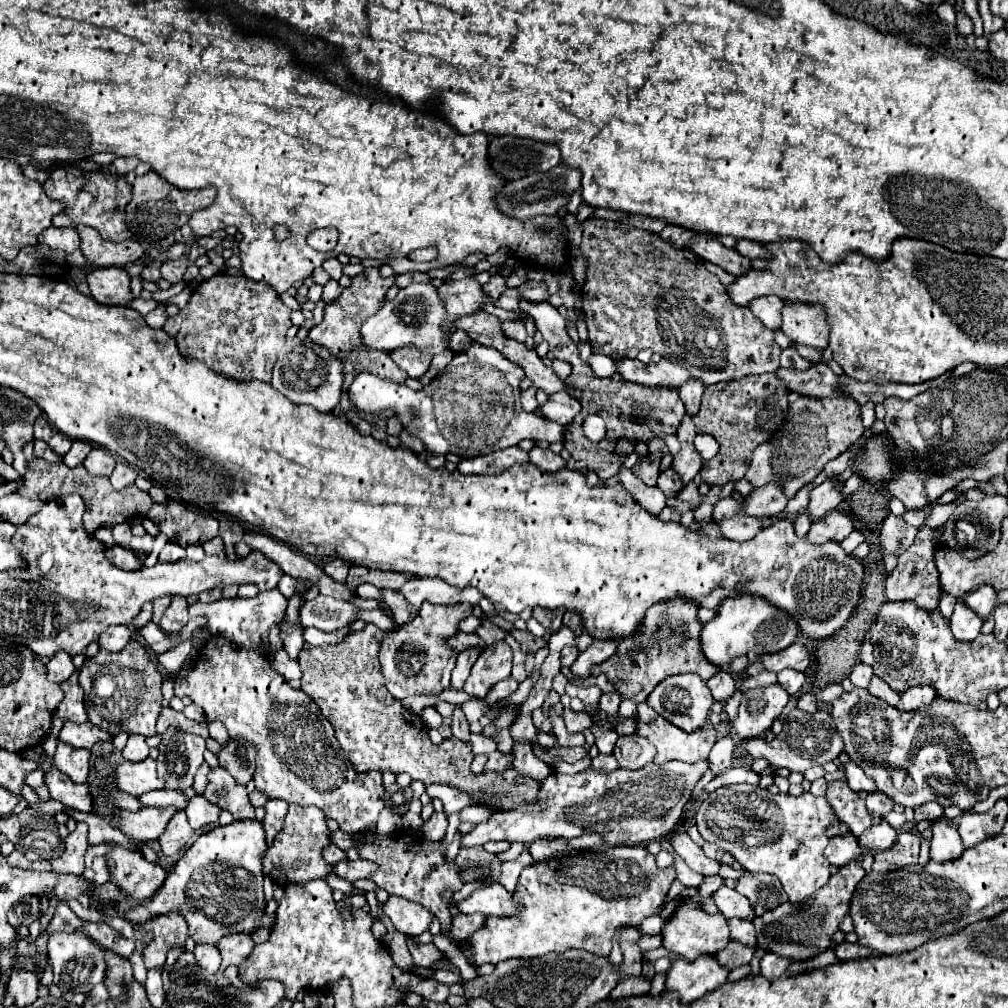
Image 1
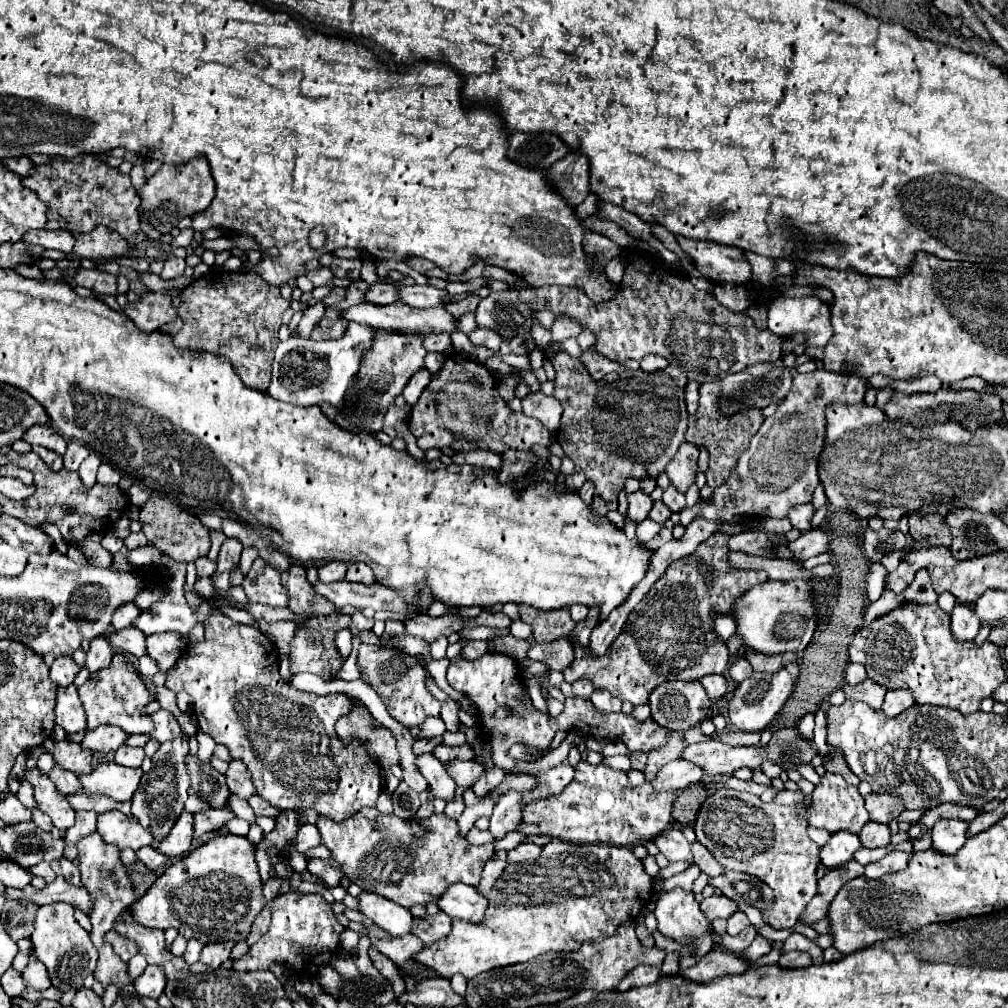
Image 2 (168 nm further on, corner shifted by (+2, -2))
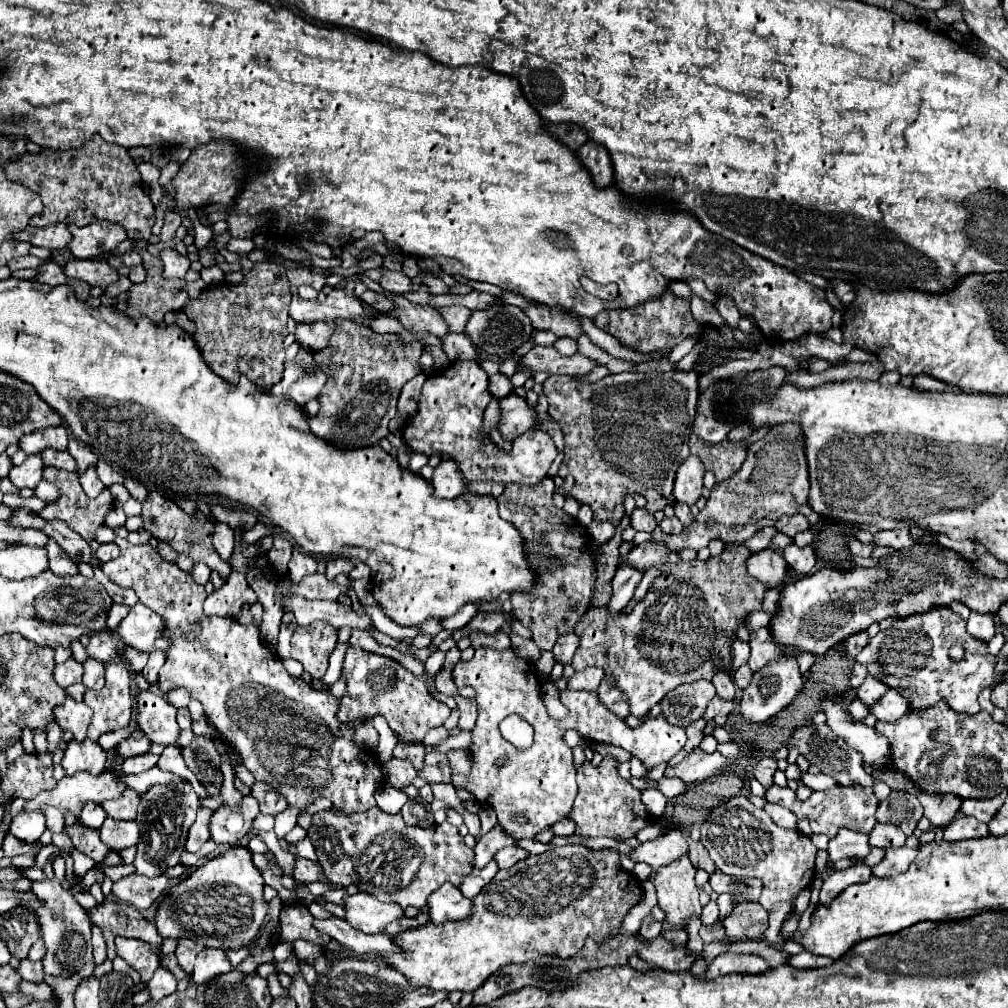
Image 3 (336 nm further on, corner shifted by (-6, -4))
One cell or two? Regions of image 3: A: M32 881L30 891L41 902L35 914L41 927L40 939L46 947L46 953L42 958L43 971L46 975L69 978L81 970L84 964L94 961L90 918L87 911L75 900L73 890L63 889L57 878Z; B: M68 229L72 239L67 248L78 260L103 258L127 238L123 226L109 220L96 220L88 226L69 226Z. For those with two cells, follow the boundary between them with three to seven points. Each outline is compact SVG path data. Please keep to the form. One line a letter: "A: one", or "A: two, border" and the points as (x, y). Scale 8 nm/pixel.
A: one
B: one

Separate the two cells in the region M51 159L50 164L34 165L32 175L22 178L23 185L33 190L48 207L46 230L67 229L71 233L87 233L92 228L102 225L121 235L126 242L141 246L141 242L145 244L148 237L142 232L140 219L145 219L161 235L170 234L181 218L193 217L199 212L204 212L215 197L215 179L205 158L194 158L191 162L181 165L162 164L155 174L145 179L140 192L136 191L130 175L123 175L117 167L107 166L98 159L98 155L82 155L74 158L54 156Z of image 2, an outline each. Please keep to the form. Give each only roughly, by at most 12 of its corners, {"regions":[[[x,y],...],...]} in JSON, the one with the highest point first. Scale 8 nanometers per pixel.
{"regions":[[[98,155],[54,156],[22,178],[46,230],[148,237],[130,175]],[[205,158],[162,164],[138,192],[161,235],[215,197]]]}

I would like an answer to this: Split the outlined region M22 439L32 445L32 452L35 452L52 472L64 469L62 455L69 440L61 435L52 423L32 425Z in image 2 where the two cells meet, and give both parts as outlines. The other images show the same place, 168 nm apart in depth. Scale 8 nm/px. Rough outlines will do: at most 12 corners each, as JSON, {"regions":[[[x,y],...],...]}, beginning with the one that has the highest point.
{"regions":[[[52,423],[32,425],[22,439],[63,455],[68,439]],[[39,445],[35,452],[52,472],[64,469],[62,455]]]}

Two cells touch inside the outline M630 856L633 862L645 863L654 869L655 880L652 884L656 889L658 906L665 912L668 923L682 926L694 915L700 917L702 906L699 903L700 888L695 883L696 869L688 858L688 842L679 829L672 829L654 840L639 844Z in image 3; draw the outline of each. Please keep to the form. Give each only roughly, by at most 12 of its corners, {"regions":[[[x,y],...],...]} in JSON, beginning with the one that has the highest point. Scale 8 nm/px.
{"regions":[[[677,828],[639,844],[633,862],[653,869],[688,855],[688,842]],[[688,855],[654,869],[668,923],[700,917],[700,888]]]}

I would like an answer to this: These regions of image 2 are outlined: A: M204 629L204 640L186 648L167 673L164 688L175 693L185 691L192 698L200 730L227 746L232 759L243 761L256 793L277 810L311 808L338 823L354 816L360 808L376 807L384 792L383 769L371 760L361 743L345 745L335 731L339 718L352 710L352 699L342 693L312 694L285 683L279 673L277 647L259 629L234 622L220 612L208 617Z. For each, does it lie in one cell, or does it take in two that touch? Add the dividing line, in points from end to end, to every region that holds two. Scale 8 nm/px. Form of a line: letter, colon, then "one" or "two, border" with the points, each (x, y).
A: one

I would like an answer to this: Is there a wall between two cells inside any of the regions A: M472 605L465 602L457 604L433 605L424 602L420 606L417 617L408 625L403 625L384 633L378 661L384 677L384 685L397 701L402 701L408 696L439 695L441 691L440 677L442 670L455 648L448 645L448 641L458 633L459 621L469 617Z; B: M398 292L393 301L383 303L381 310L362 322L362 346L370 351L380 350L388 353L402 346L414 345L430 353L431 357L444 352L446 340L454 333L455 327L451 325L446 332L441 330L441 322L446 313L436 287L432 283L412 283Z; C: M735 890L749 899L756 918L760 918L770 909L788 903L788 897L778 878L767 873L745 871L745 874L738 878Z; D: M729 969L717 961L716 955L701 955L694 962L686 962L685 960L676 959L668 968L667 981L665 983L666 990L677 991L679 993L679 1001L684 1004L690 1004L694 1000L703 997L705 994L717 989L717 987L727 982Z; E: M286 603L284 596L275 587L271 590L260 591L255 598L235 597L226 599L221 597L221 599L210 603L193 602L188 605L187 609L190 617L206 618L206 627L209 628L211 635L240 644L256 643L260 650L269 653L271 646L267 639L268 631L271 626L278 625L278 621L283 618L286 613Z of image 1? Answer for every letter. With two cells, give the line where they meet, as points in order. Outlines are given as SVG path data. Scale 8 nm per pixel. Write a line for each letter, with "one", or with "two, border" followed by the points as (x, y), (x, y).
A: one
B: one
C: one
D: one
E: one

